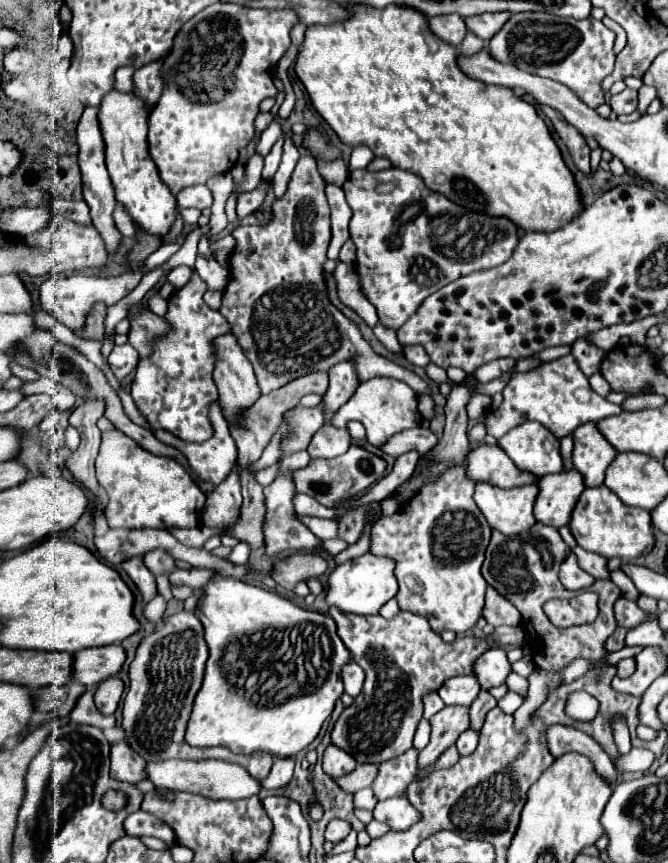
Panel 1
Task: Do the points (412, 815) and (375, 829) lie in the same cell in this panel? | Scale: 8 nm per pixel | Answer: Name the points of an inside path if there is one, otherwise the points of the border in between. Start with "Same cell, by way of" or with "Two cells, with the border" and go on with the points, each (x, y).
Two cells, with the border (374, 819), (388, 824), (388, 826), (390, 826), (391, 828), (391, 831)

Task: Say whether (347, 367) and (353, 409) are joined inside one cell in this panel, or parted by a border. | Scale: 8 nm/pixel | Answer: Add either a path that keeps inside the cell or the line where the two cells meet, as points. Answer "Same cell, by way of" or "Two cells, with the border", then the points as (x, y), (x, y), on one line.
Two cells, with the border (331, 426), (336, 412), (350, 400), (353, 393), (357, 392), (361, 383)

